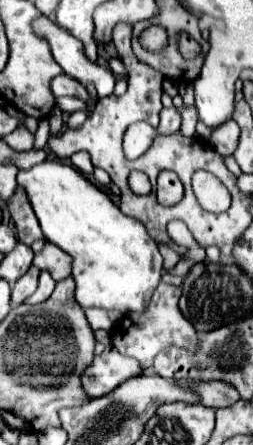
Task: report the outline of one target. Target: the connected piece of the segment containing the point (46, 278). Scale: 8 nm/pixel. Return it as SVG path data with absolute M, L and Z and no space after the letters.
M42 271L42 273L40 273L40 283L38 283L36 293L34 293L34 295L30 295L24 303L28 303L28 305L38 305L38 303L46 301L46 299L52 295L54 285L56 285L56 281L52 279L52 275L50 275L48 271Z

